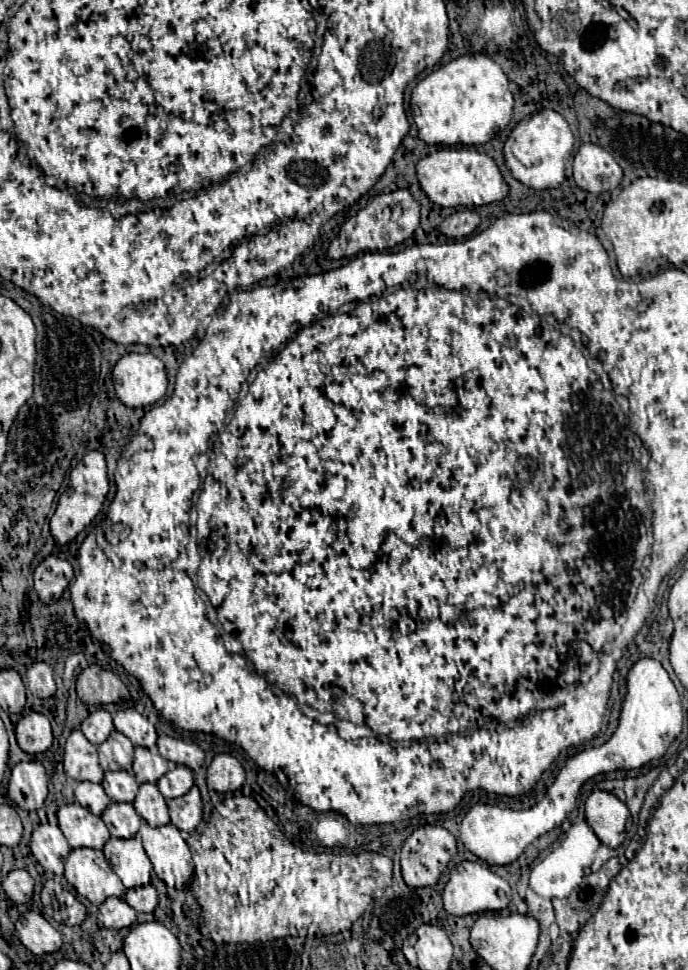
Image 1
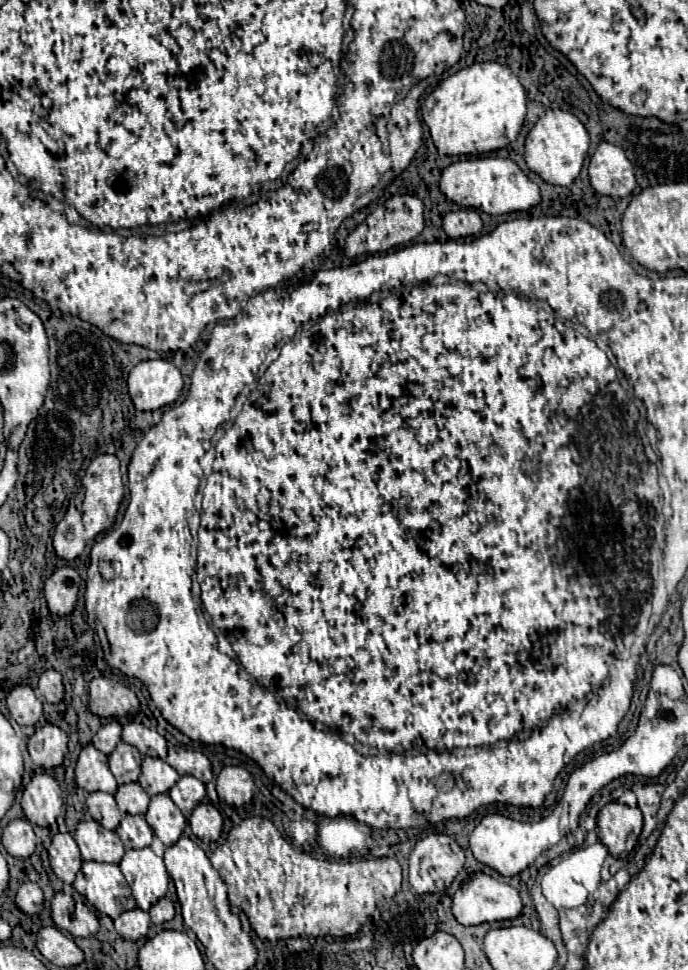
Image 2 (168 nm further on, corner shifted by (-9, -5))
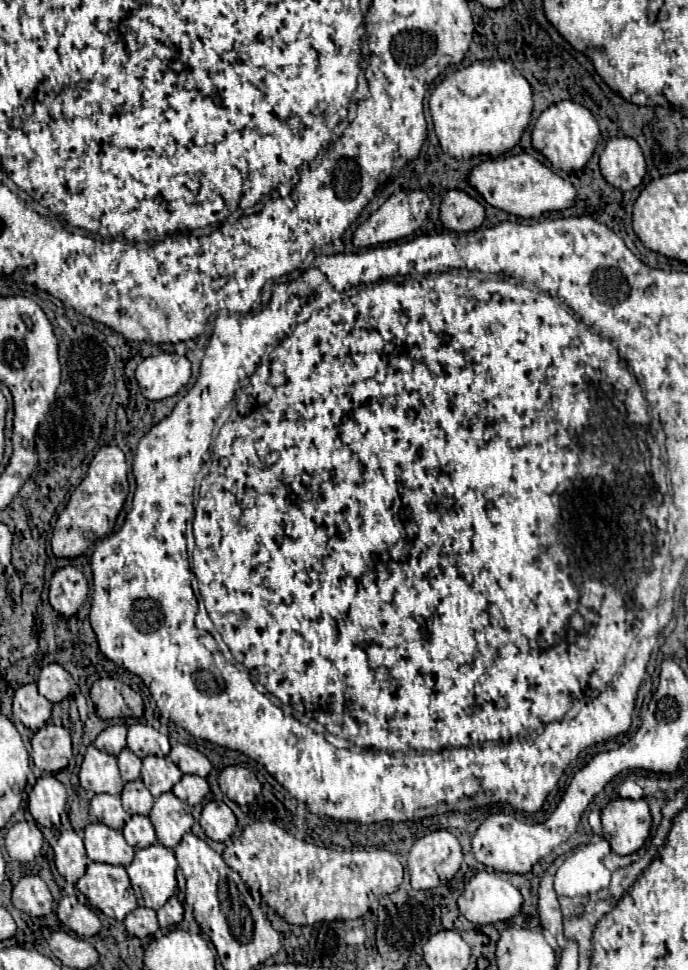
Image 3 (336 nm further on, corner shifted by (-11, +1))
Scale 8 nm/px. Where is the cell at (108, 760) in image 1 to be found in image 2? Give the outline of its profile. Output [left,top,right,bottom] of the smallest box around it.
[108,742,142,784]

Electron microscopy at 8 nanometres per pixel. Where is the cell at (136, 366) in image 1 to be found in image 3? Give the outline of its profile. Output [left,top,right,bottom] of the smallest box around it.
[136,354,190,400]

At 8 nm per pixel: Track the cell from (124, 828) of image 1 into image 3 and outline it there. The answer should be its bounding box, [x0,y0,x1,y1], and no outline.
[124,816,156,848]

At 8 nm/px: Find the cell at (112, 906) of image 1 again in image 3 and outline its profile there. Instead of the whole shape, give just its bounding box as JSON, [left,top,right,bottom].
[126,908,158,938]

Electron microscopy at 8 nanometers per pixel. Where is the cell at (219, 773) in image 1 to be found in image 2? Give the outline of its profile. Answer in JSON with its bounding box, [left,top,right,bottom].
[216,766,256,808]

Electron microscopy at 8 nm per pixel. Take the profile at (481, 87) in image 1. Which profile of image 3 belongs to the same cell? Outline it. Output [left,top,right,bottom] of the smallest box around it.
[430,60,532,158]

